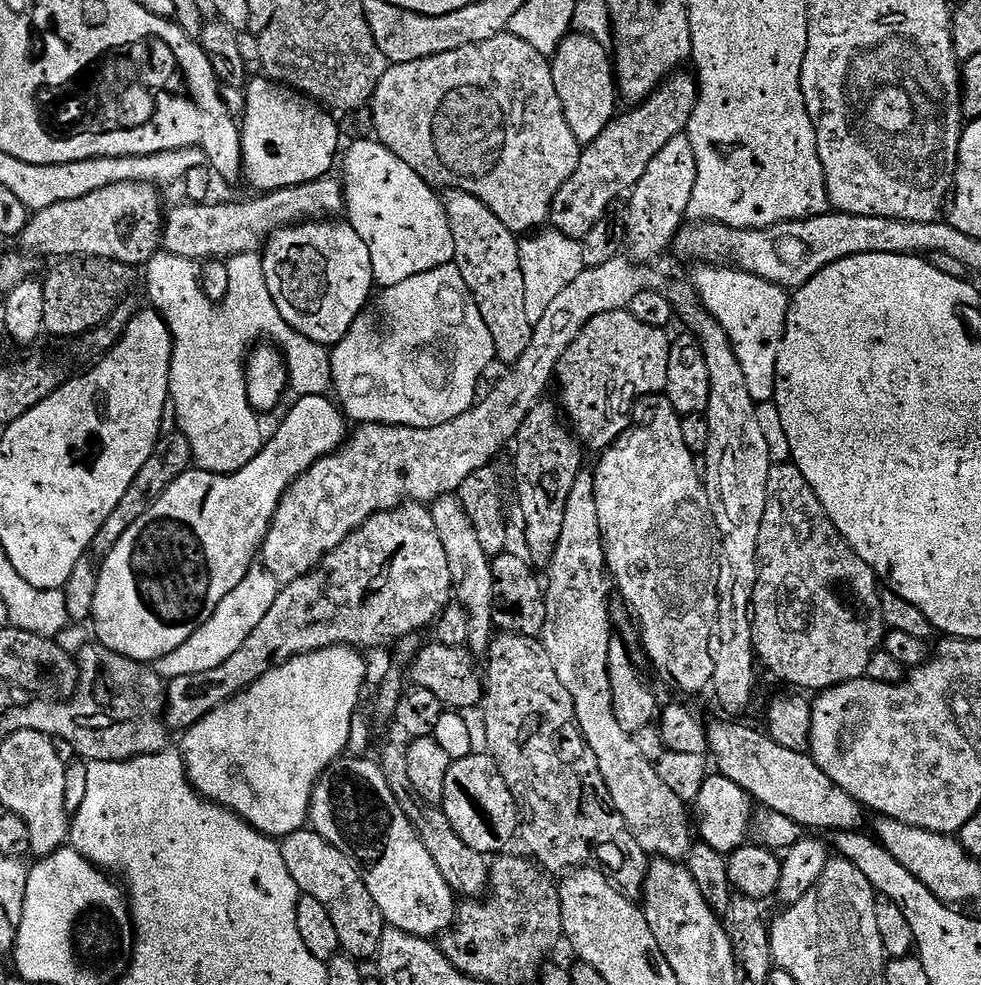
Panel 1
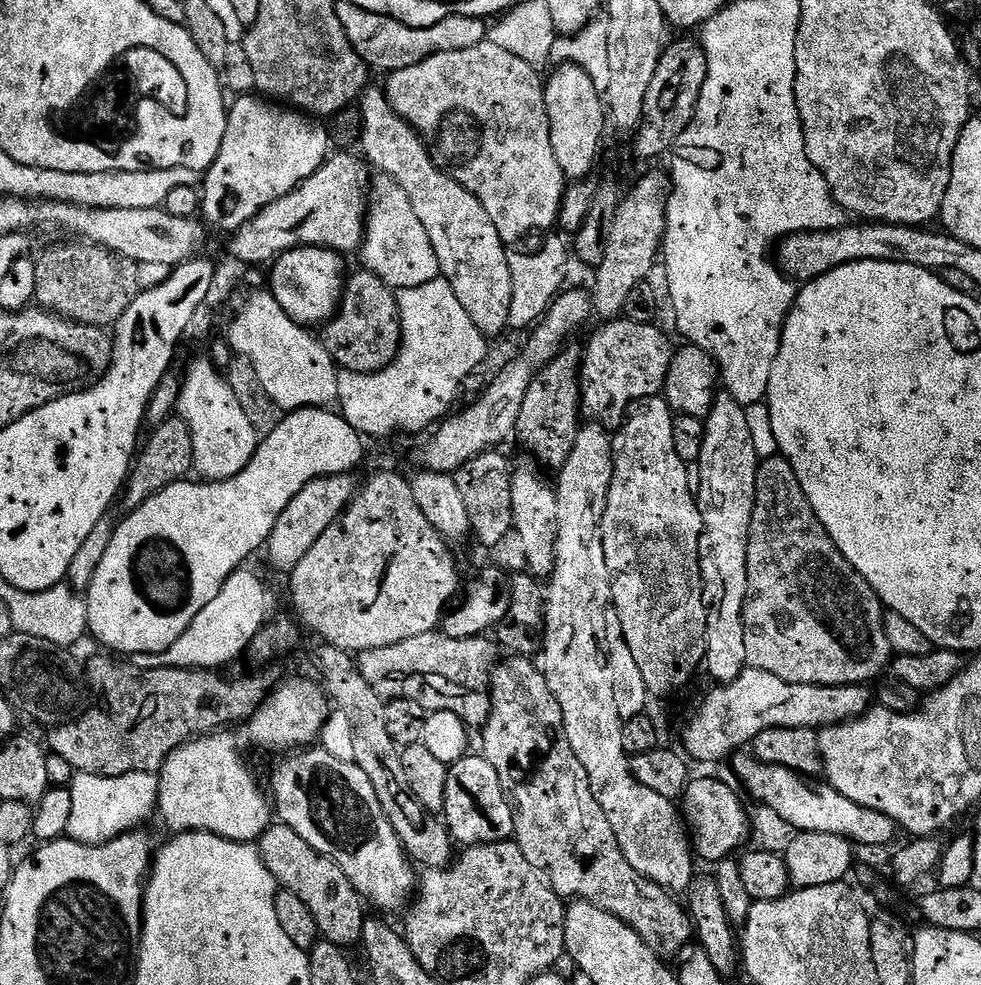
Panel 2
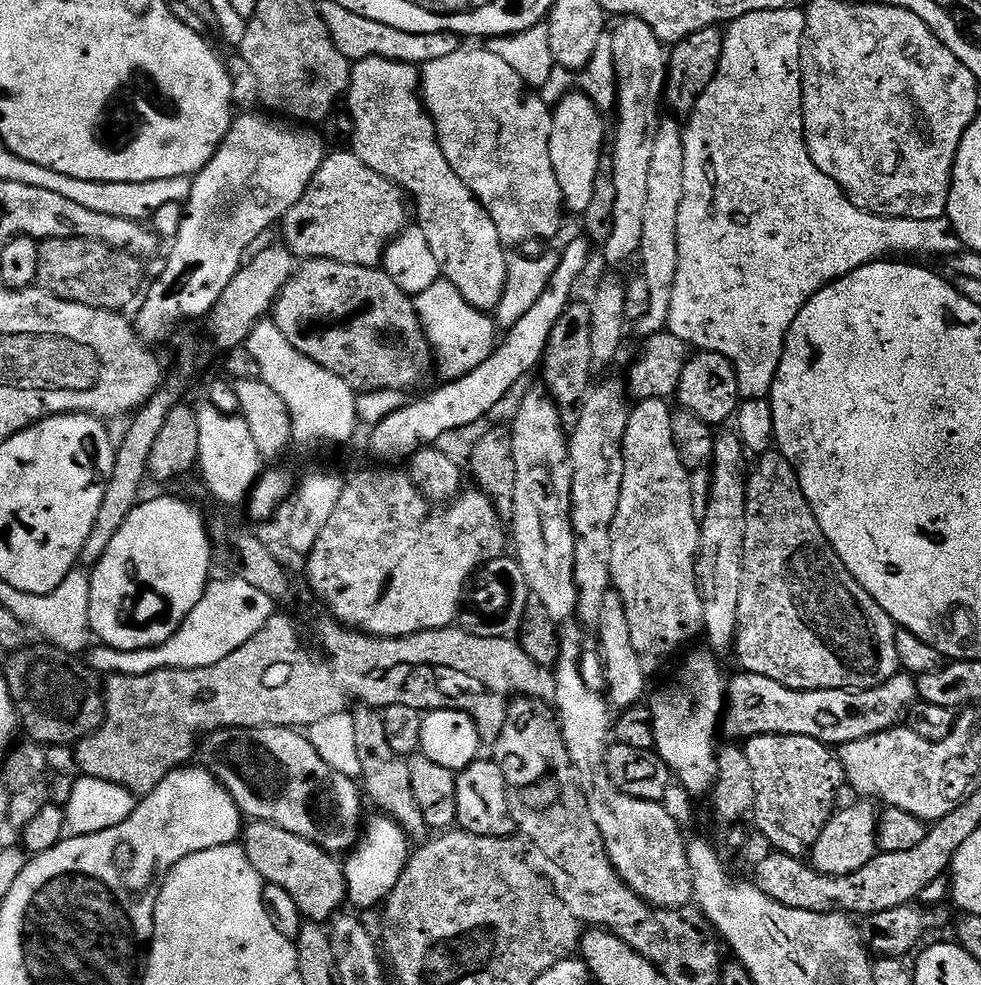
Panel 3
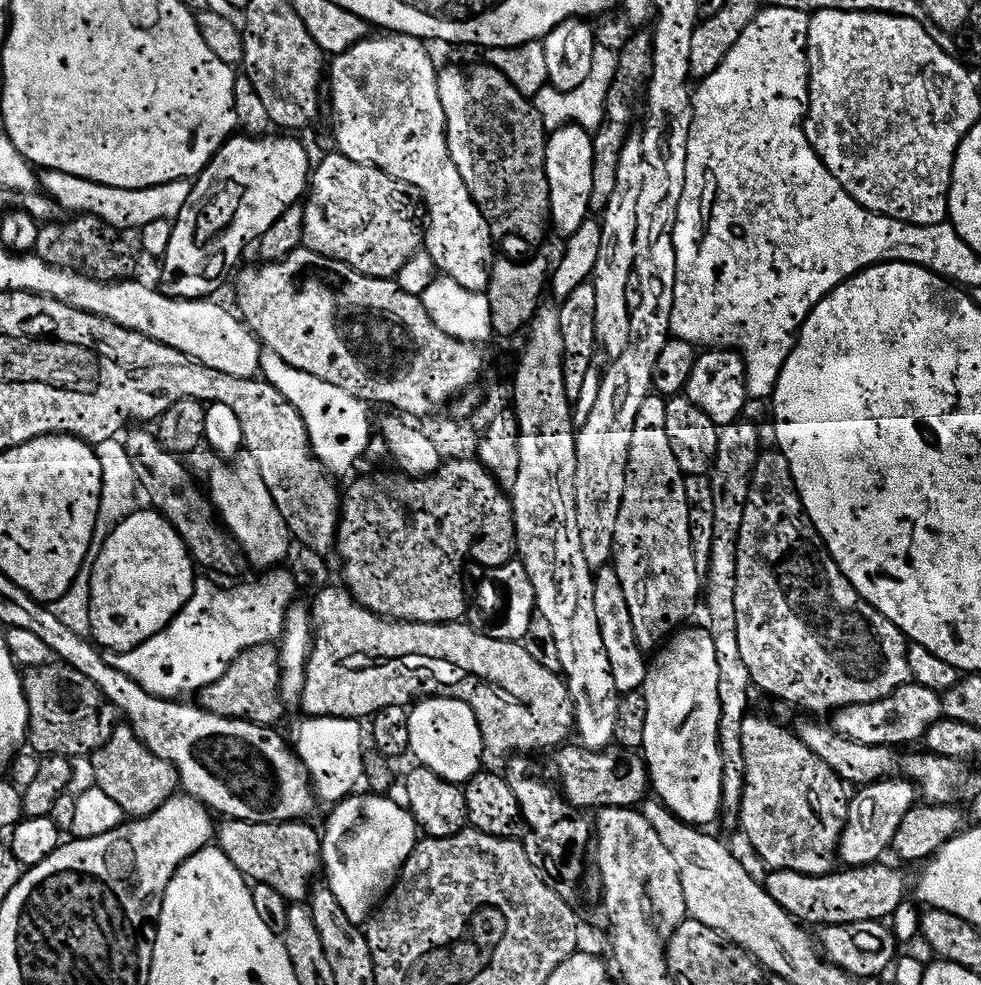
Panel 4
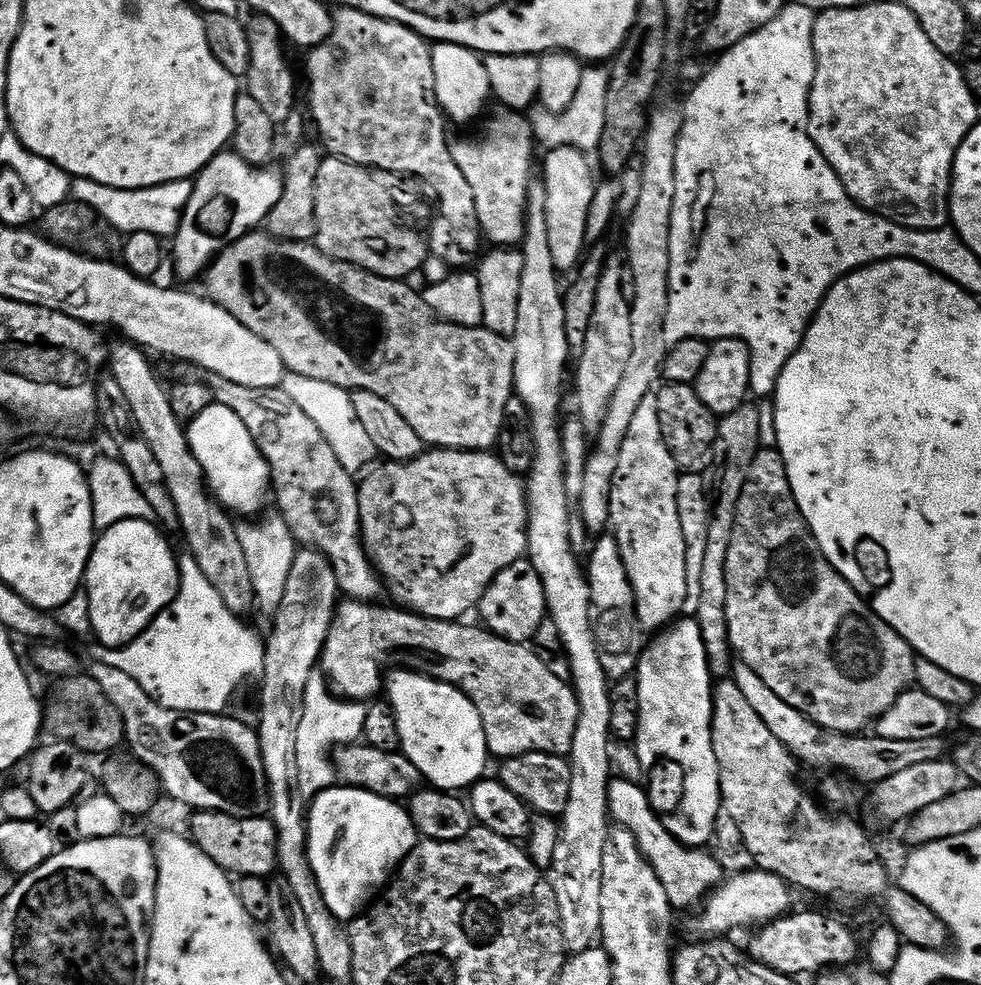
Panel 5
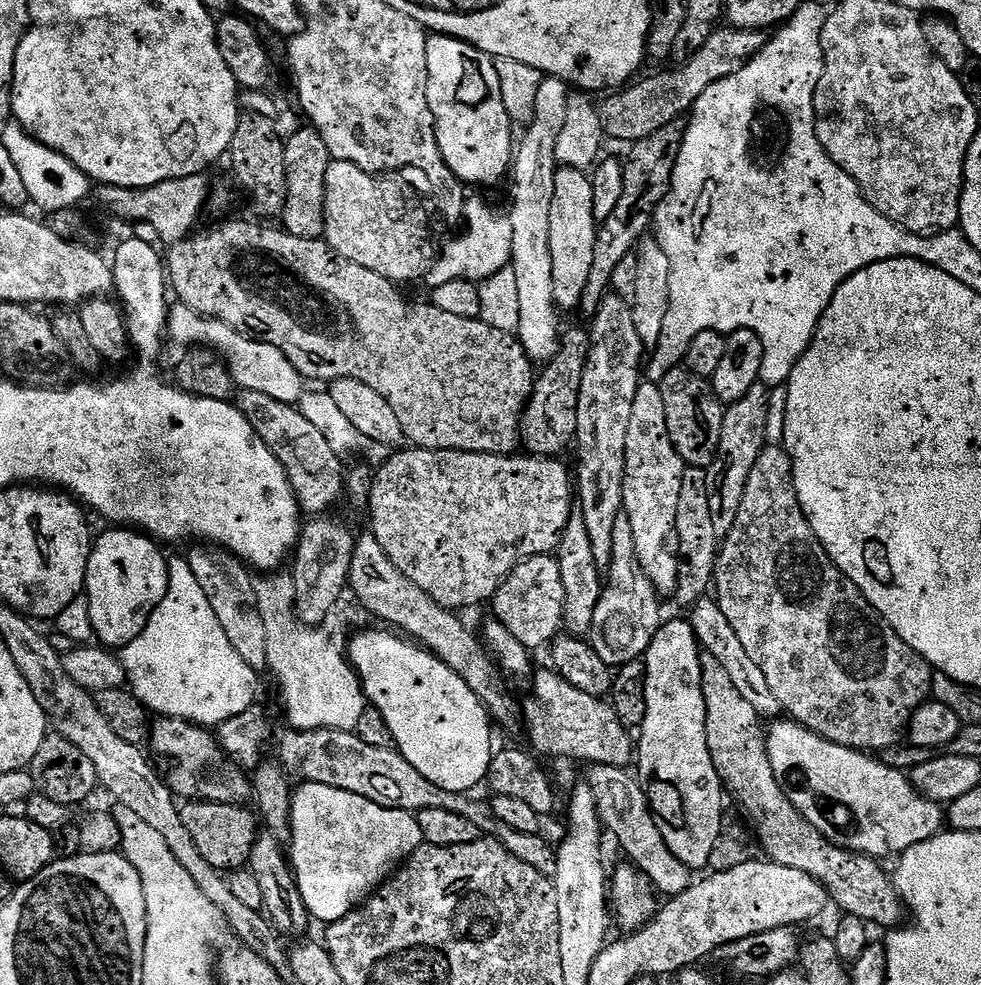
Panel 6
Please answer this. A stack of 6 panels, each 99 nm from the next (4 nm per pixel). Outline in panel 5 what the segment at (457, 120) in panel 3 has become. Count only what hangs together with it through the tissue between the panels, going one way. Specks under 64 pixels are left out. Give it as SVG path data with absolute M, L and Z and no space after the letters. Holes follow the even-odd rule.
M501 107L492 117L487 117L488 125L484 128L481 140L460 140L451 145L454 162L458 162L458 170L466 174L466 182L470 182L470 190L474 190L476 217L485 241L492 246L516 246L524 239L526 222L528 221L528 187L534 182L532 163L536 160L538 145L532 135L531 119L523 111Z

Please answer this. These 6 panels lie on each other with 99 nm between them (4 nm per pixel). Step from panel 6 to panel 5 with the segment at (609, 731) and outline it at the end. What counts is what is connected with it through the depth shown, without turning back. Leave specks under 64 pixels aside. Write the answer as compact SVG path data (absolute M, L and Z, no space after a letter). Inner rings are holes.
M345 599L337 607L336 619L332 621L332 629L326 638L322 657L323 675L331 691L337 696L357 702L371 701L381 695L389 669L399 666L401 669L422 672L434 680L461 688L470 698L470 702L474 702L482 718L488 751L493 757L521 756L527 752L545 752L567 757L571 753L580 714L576 689L569 681L558 678L558 674L554 674L554 670L550 670L550 666L542 662L535 647L503 640L501 636L496 636L483 626L471 628L470 625L464 624L468 622L428 620L400 606L376 607L380 606L350 599Z

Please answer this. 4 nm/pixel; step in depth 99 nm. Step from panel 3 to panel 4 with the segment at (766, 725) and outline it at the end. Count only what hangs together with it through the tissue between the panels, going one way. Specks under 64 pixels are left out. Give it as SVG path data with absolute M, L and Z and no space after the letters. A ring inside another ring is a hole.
M909 682L894 690L886 698L865 704L851 704L835 713L834 727L838 734L854 738L866 746L897 746L923 741L927 730L944 716L940 705L941 693L926 686Z

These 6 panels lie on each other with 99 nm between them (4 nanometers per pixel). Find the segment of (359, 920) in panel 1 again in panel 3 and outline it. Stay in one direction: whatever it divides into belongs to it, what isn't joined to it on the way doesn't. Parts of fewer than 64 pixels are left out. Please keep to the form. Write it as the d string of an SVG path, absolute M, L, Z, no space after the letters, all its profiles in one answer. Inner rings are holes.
M257 820L243 829L242 847L261 878L274 886L282 886L282 890L294 898L300 915L309 921L331 921L343 909L340 907L346 904L348 882L344 878L341 861L319 844L298 834L290 834L290 830L277 824Z

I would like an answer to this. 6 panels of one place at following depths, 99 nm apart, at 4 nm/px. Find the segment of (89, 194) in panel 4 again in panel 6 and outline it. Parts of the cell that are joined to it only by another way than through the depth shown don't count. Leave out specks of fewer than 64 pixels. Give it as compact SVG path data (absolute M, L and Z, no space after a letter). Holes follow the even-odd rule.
M207 175L187 176L181 180L167 180L149 188L110 188L100 186L95 189L97 196L120 220L133 220L136 224L152 224L152 228L165 240L165 245L177 244L193 235L196 223L204 212L204 204L209 203Z

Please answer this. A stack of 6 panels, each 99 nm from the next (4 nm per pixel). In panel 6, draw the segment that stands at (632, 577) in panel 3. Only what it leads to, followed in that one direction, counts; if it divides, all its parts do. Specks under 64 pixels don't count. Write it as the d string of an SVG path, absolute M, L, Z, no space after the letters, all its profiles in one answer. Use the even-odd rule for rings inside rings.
M641 382L630 406L630 426L626 429L626 470L624 471L623 515L630 518L630 530L634 530L634 550L638 550L638 562L661 597L671 597L679 586L680 557L677 553L676 507L682 495L683 474L686 465L674 448L666 428L666 407L662 402L659 383Z

